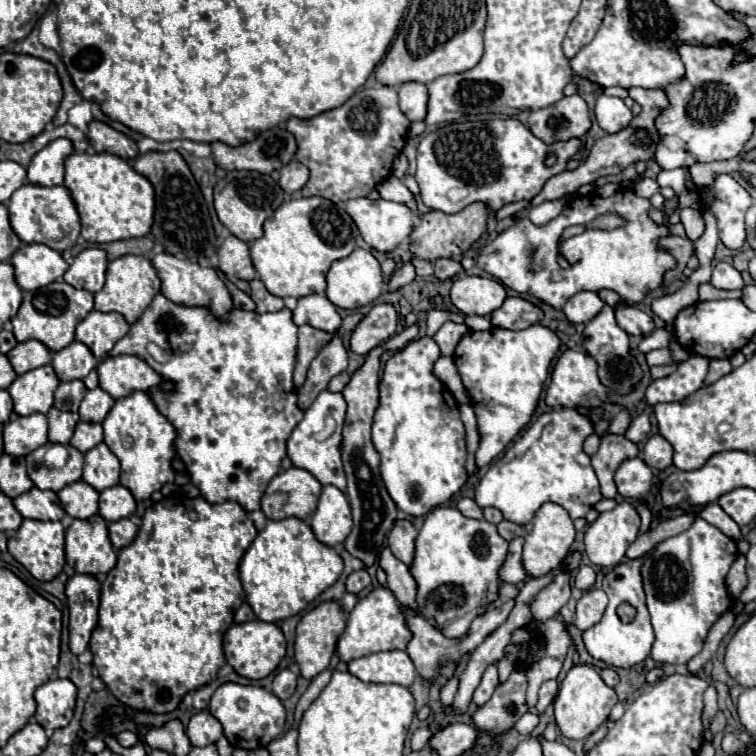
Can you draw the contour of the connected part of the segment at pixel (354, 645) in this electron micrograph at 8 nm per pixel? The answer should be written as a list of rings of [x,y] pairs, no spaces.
[[[380,586],[380,588],[374,588],[364,600],[360,600],[350,612],[346,630],[338,640],[338,654],[344,662],[350,662],[354,658],[362,658],[372,652],[406,650],[406,644],[410,638],[412,638],[412,632],[408,632],[402,606],[398,604],[396,596],[388,588]]]

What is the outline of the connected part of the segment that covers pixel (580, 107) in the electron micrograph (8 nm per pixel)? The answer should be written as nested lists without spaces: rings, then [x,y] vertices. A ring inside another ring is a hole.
[[[580,94],[564,96],[552,106],[530,112],[528,128],[546,144],[582,138],[590,130],[588,104]]]

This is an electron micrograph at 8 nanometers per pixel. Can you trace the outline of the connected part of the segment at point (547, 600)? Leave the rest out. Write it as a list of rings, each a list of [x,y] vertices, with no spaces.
[[[560,572],[556,576],[556,580],[552,584],[548,584],[548,588],[542,588],[536,594],[536,600],[532,600],[532,604],[528,604],[530,610],[532,610],[534,620],[546,622],[548,618],[558,614],[558,610],[570,598],[570,584],[568,584],[568,580],[570,580],[570,574],[568,572]]]

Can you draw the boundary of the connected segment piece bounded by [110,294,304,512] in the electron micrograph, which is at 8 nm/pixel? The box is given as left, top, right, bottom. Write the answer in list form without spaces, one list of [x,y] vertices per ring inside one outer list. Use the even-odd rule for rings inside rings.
[[[156,294],[142,316],[130,324],[128,334],[112,348],[112,356],[134,354],[148,362],[160,374],[162,382],[172,382],[172,392],[150,388],[148,396],[158,412],[174,426],[176,454],[204,500],[212,504],[232,500],[246,512],[260,510],[260,498],[268,482],[280,472],[280,462],[286,456],[286,440],[304,416],[296,404],[298,390],[292,384],[296,334],[298,326],[292,322],[292,310],[288,308],[258,314],[234,306],[226,316],[216,318],[208,308],[182,306],[164,294]]]

